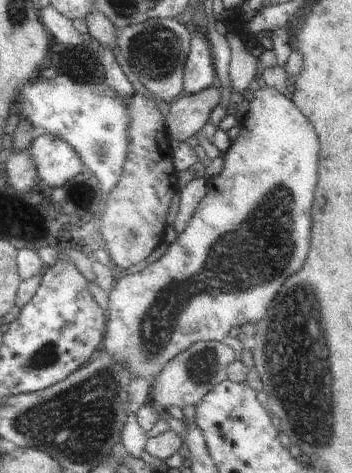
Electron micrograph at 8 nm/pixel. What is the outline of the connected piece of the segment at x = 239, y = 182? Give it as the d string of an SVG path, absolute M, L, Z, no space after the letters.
M268 86L261 87L253 94L253 99L248 104L246 116L239 121L239 124L241 125L239 136L221 156L224 162L222 172L210 179L208 193L195 207L185 230L180 235L177 234L176 240L168 246L167 252L160 260L148 264L140 272L123 275L115 279L113 288L108 294L109 303L103 334L105 340L104 350L135 377L146 378L151 384L150 388L153 388L153 383L156 382L162 368L180 352L186 351L193 343L199 341L222 342L233 326L241 327L243 324L254 324L256 326L260 320L263 320L263 316L267 314L267 306L277 296L283 282L305 264L305 258L307 258L307 252L309 252L309 234L311 234L311 204L313 204L313 192L315 192L315 184L317 184L317 164L319 164L319 140L317 140L317 134L315 134L311 122L289 100L289 94L284 94L274 87Z

